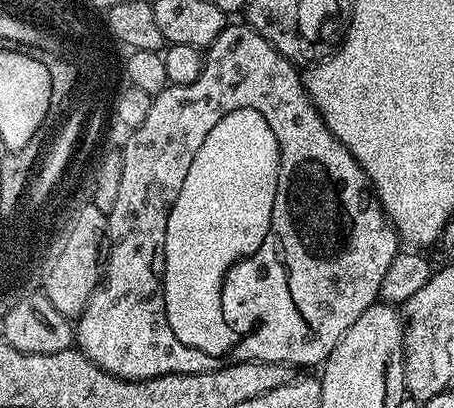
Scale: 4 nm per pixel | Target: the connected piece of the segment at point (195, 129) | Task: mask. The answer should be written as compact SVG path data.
M245 24L227 25L226 29L220 32L216 41L205 51L202 71L197 80L183 86L168 84L159 94L153 95L144 124L140 128L129 131L128 137L130 139L127 140L126 147L121 147L120 150L122 156L120 192L116 196L116 204L112 204L108 215L108 253L104 258L104 269L101 271L99 284L92 292L84 312L76 320L77 349L88 355L100 369L115 374L117 378L127 378L129 382L139 382L165 374L199 374L241 362L285 362L287 366L295 368L314 365L317 367L319 364L325 363L332 348L336 348L340 336L344 336L344 332L348 332L348 328L352 328L352 324L356 320L360 320L360 316L369 306L373 306L379 301L378 293L380 284L384 282L384 272L388 272L388 268L392 266L392 260L400 252L398 233L394 231L394 225L386 217L382 205L378 203L378 197L374 194L370 184L370 177L364 172L364 168L360 168L360 164L354 159L352 152L348 152L348 148L344 148L344 144L340 144L340 140L336 140L336 136L328 128L328 124L324 124L320 112L314 107L313 100L306 95L306 84L299 67L295 66L293 62L289 62L284 56L280 56L280 52L276 52L276 48L272 48L272 44L268 44L268 40L264 40L264 36L257 34L252 27Z

